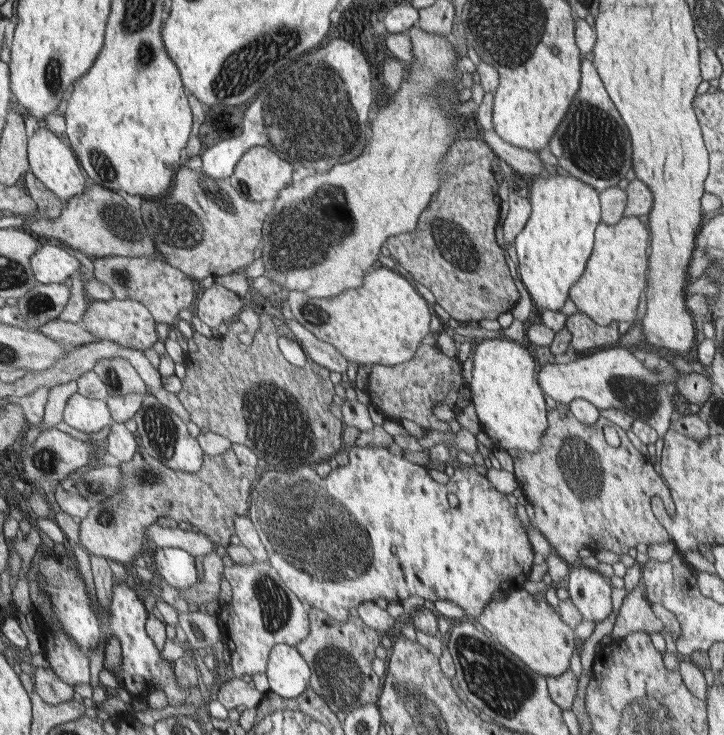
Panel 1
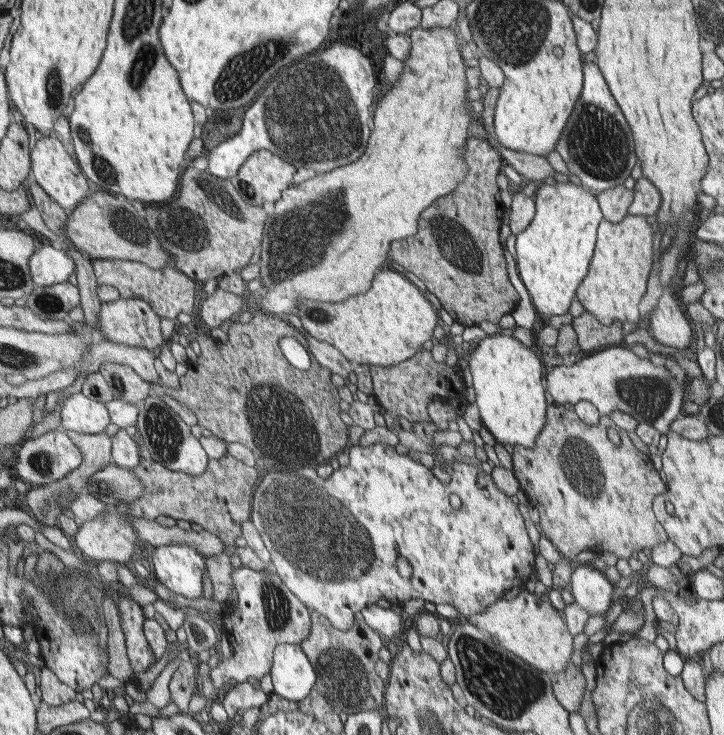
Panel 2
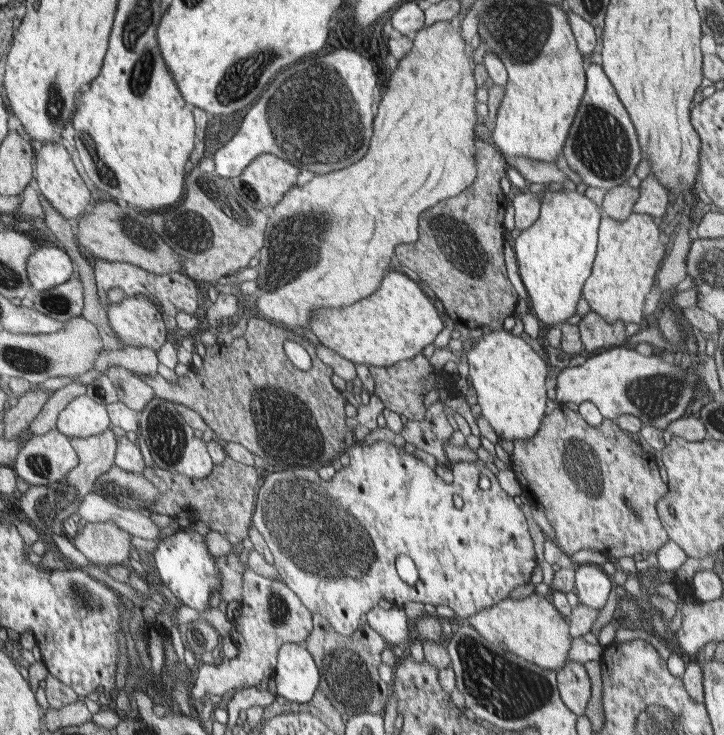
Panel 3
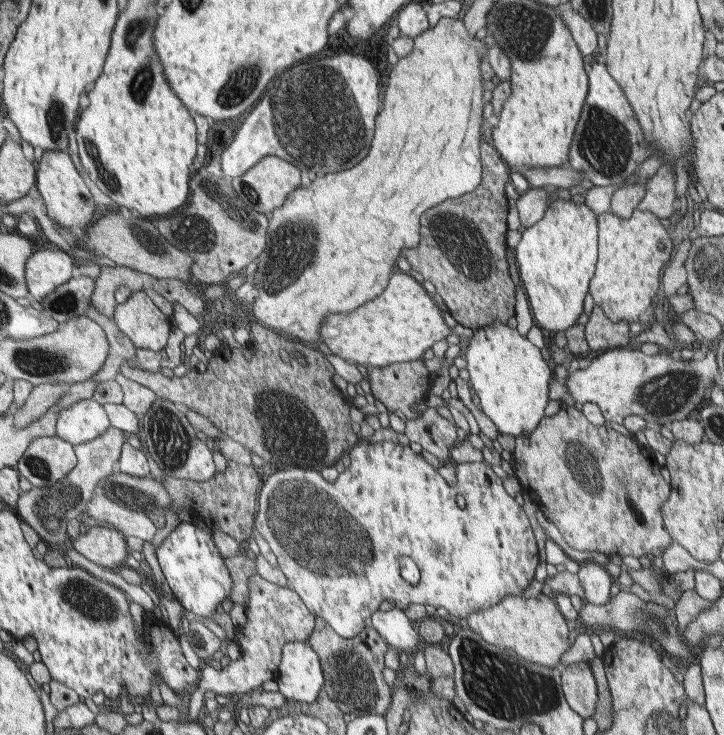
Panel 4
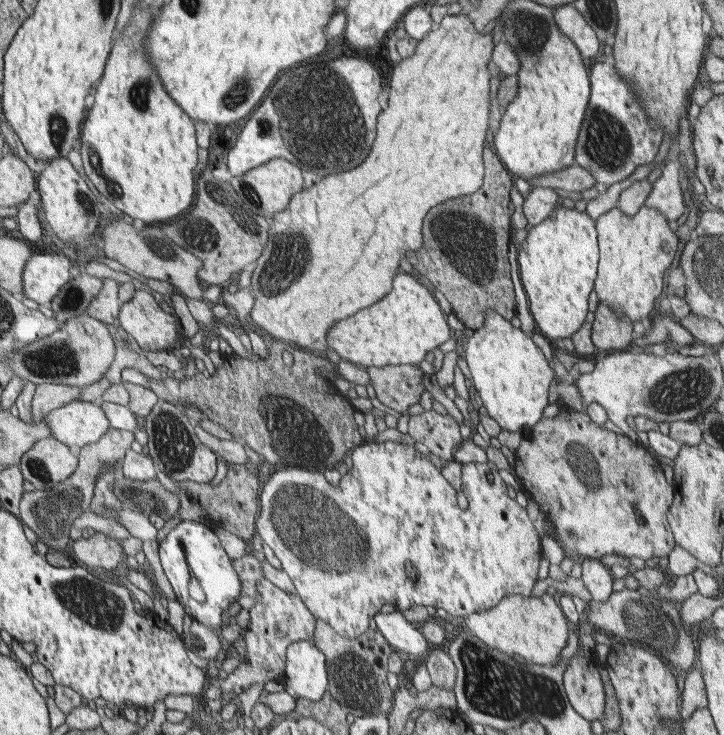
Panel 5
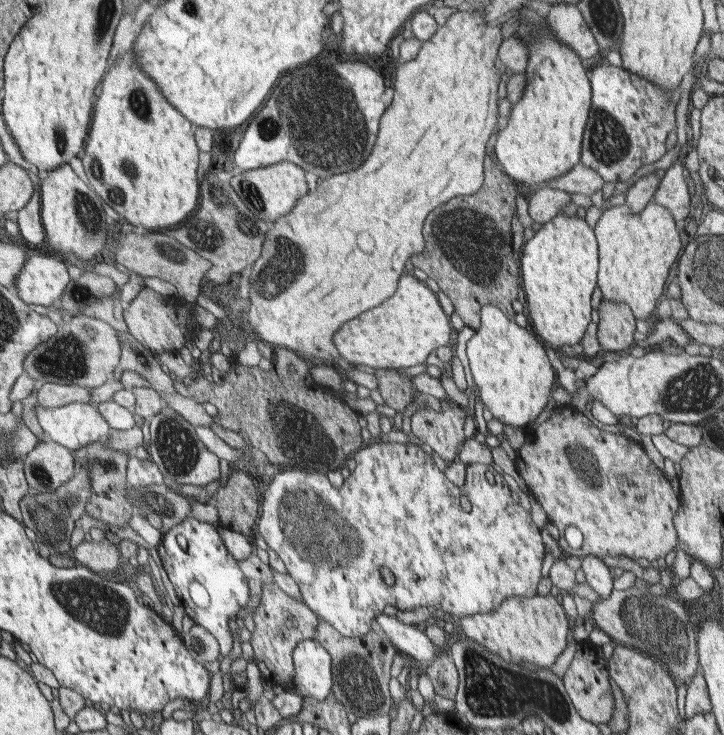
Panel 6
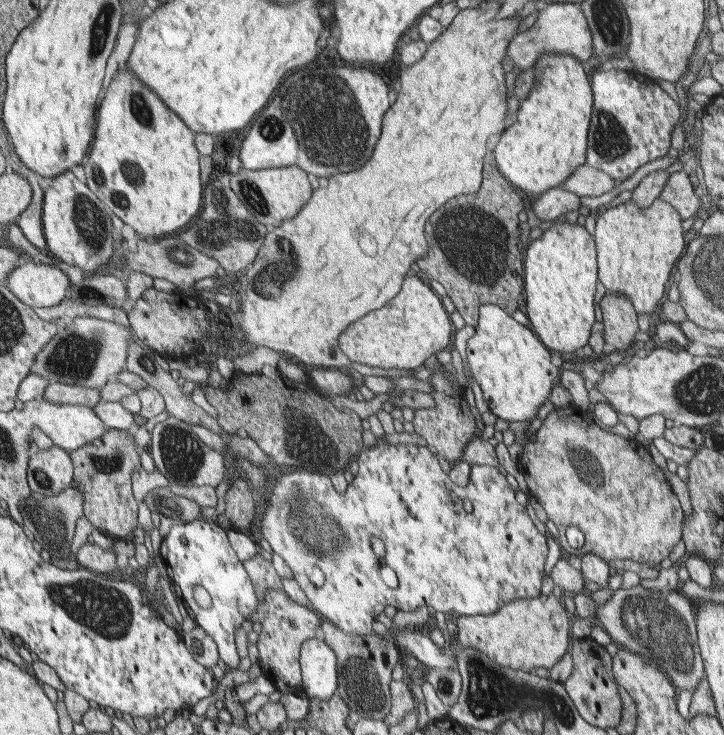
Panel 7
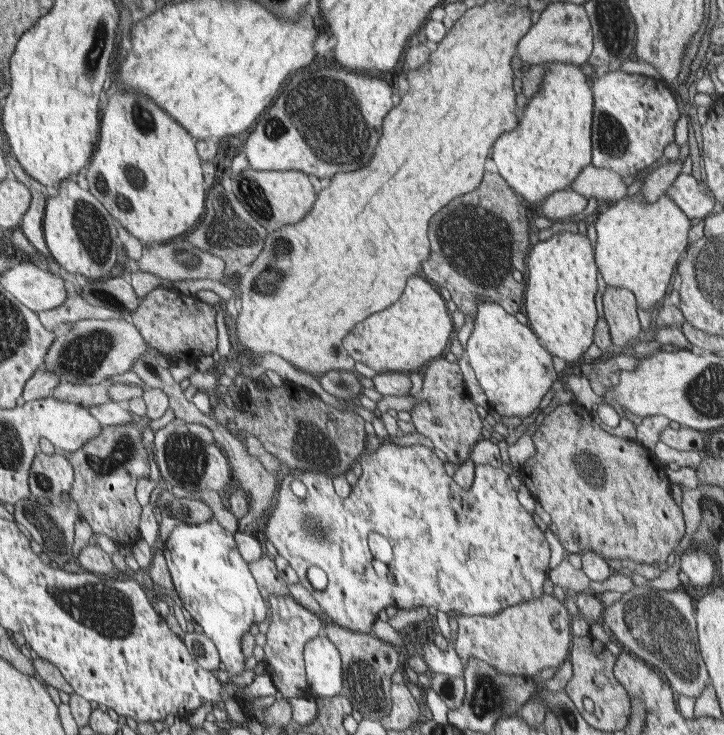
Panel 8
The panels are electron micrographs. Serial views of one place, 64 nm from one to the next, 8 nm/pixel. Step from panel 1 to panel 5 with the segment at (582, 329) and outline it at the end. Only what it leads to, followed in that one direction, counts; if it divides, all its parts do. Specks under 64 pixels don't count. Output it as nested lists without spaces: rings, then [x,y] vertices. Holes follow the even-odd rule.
[[[599,302],[592,321],[592,342],[597,349],[626,350],[632,340],[632,322],[628,316],[616,316],[604,302]]]

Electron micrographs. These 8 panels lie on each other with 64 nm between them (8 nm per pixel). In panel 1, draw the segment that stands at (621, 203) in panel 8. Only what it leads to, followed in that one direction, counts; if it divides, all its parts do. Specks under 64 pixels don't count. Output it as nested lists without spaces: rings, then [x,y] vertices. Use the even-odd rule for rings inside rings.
[[[623,217],[617,224],[600,224],[596,231],[596,243],[593,245],[593,253],[586,264],[584,275],[570,288],[569,298],[580,313],[586,314],[597,321],[599,325],[606,326],[610,323],[632,323],[638,318],[638,304],[640,296],[646,285],[646,270],[648,270],[649,257],[646,256],[648,248],[648,228],[637,217]]]

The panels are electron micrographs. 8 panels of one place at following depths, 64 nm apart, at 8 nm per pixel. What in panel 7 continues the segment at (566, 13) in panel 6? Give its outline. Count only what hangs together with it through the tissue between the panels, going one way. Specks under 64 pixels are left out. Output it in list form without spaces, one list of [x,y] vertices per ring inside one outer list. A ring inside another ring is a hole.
[[[549,3],[532,27],[518,33],[506,47],[506,58],[512,60],[517,72],[525,71],[544,53],[566,53],[578,60],[588,60],[594,54],[593,33],[578,3]]]

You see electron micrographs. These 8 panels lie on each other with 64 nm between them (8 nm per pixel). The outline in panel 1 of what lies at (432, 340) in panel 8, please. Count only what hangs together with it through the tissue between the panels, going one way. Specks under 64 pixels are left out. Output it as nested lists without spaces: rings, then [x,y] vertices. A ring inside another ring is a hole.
[[[386,266],[368,272],[360,288],[337,296],[312,297],[306,292],[287,292],[292,316],[321,341],[334,346],[349,364],[390,367],[409,362],[420,340],[430,332],[430,308],[414,286]]]

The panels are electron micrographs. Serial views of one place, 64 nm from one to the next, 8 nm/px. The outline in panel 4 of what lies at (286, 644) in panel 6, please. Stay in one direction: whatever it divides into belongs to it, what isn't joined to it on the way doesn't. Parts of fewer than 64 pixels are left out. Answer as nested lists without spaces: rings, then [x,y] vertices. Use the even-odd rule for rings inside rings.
[[[256,573],[248,579],[248,588],[250,599],[245,605],[246,623],[236,629],[237,636],[234,638],[239,644],[240,659],[231,660],[228,666],[222,667],[221,670],[207,664],[202,669],[202,680],[190,693],[188,708],[194,708],[194,704],[200,702],[204,692],[213,692],[223,700],[233,693],[241,695],[262,688],[266,680],[276,680],[278,665],[282,661],[282,647],[286,643],[307,641],[313,634],[316,617],[293,589],[274,584]]]

